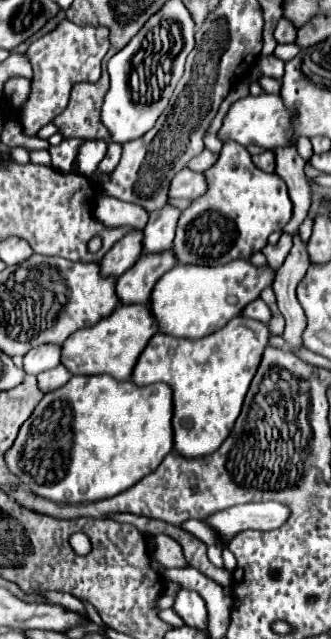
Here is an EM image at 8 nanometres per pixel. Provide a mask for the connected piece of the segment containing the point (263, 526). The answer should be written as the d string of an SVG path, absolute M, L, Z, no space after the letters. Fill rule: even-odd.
M268 501L268 503L246 503L240 507L218 511L210 515L206 523L210 523L220 533L222 545L226 545L240 531L278 529L288 521L288 517L290 517L288 505L282 505L278 501Z

